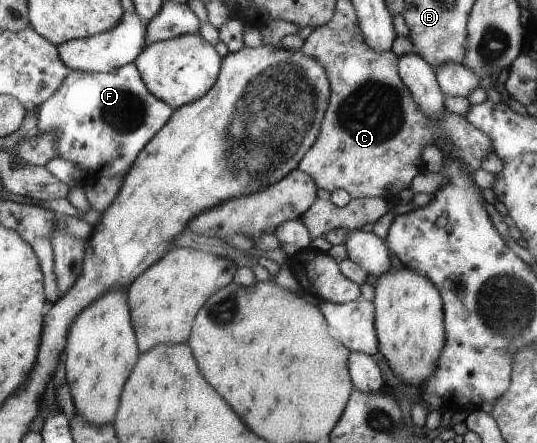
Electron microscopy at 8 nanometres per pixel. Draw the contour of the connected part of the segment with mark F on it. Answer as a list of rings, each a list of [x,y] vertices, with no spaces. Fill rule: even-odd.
[[[134,62],[106,73],[68,70],[55,94],[39,107],[39,130],[41,135],[54,133],[56,156],[84,168],[83,186],[87,186],[105,177],[122,179],[147,141],[170,120],[173,112],[174,108],[147,90]]]

